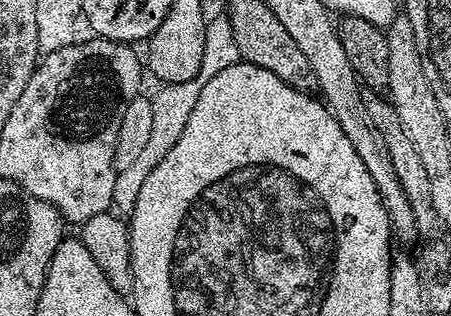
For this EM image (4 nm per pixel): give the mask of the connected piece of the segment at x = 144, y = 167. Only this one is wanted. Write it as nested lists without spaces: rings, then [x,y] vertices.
[[[225,16],[208,21],[205,32],[205,52],[201,59],[200,71],[194,78],[186,80],[184,83],[160,85],[159,91],[151,98],[153,132],[149,135],[149,140],[145,144],[145,149],[140,153],[139,159],[130,168],[120,170],[115,175],[113,206],[116,211],[130,212],[137,204],[137,195],[141,193],[141,188],[145,185],[145,179],[149,177],[149,172],[153,172],[153,168],[157,168],[157,164],[161,164],[161,160],[165,160],[169,148],[173,148],[173,144],[177,144],[181,132],[185,132],[185,124],[189,121],[189,112],[193,112],[193,104],[197,104],[197,96],[201,96],[201,88],[205,88],[205,84],[209,80],[213,80],[213,76],[217,76],[217,72],[225,72],[225,68],[229,68],[237,61],[240,61],[240,56],[237,52],[237,40],[233,40],[233,24]]]

